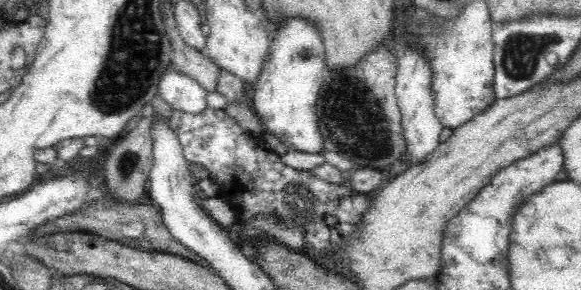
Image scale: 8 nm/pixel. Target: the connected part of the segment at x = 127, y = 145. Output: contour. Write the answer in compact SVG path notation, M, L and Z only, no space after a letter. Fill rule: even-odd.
M153 98L153 102L150 105L154 108L155 115L148 118L141 117L138 126L126 134L119 144L111 147L110 154L106 158L106 164L104 164L104 174L102 174L102 178L105 178L104 188L108 189L104 197L112 197L116 201L130 204L148 201L148 196L146 196L148 195L146 193L147 189L144 186L148 185L147 179L153 166L152 144L154 139L151 137L152 125L156 120L169 122L174 112L166 102L156 98Z

